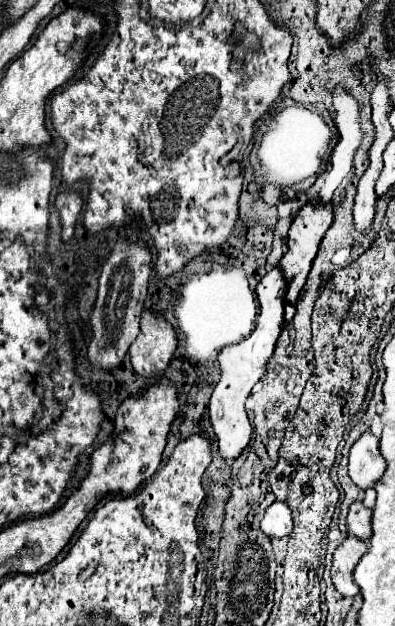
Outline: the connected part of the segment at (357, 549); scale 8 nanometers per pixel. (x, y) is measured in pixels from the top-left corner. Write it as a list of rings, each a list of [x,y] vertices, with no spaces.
[[[348,537],[336,547],[336,551],[332,555],[330,575],[332,575],[334,587],[340,595],[354,597],[360,593],[358,585],[352,579],[352,573],[354,573],[354,567],[364,553],[366,553],[366,545],[356,537]]]

